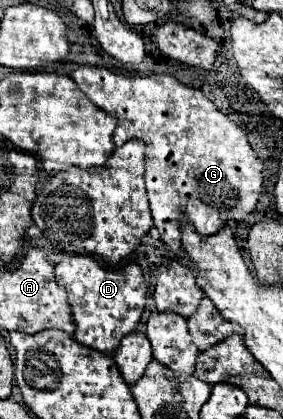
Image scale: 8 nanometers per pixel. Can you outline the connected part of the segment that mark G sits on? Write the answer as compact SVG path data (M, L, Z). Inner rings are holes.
M77 67L71 77L99 109L117 115L117 129L113 133L113 141L117 147L121 147L129 139L141 139L147 145L145 183L151 213L161 241L175 257L185 257L185 251L181 247L183 221L191 223L201 237L209 237L229 221L243 223L245 217L255 209L263 187L263 163L251 149L245 131L229 121L221 111L217 111L215 105L199 89L187 87L169 74L125 77L101 67Z

